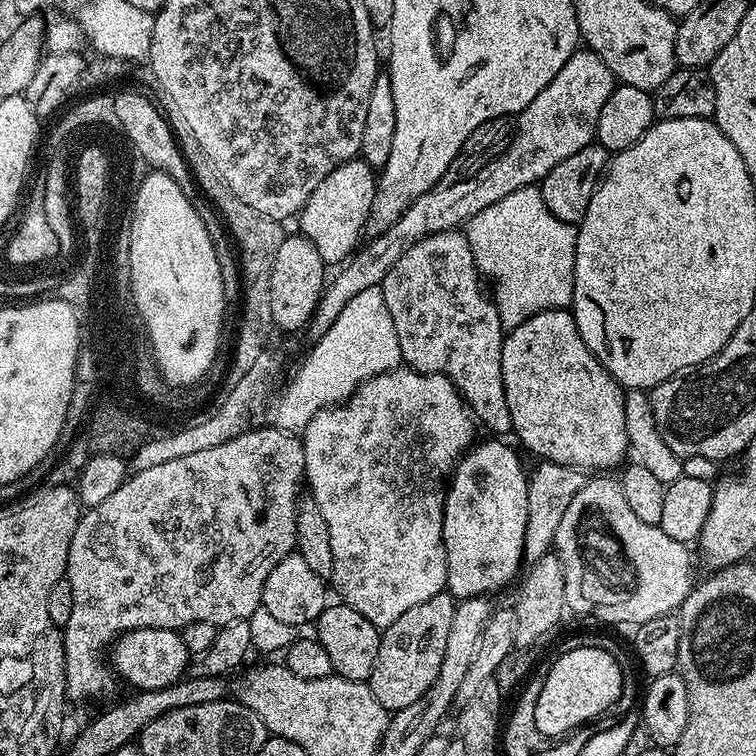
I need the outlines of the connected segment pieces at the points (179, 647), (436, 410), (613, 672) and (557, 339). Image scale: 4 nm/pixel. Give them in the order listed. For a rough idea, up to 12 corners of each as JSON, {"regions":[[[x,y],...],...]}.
{"regions":[[[131,628],[110,648],[115,675],[141,692],[185,679],[174,628]],[[391,368],[302,429],[339,599],[445,591],[442,481],[474,417]],[[570,648],[543,673],[534,726],[561,738],[613,707],[625,669]],[[568,308],[505,335],[512,432],[536,458],[619,469],[625,389]]]}

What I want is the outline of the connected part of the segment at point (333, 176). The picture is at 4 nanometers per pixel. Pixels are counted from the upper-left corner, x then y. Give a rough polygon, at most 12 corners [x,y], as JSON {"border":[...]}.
{"border":[[377,169],[330,170],[298,213],[299,235],[343,265],[372,214]]}

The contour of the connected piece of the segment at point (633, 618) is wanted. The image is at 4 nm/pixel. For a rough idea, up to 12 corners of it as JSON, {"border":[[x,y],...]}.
{"border":[[585,479],[554,551],[569,613],[635,626],[691,594],[688,544]]}

